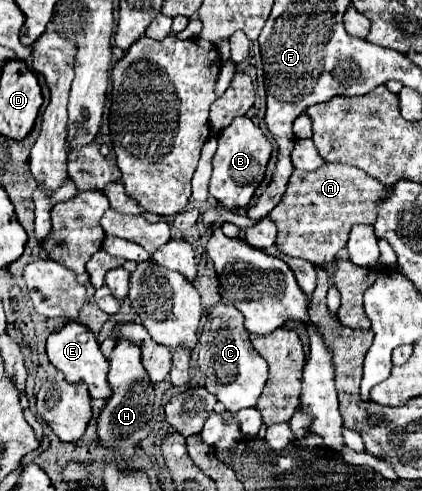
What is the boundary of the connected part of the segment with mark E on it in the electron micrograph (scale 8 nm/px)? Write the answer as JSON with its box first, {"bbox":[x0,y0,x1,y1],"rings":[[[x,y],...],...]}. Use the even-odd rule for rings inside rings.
{"bbox":[46,321,110,399],"rings":[[[68,321],[62,329],[50,333],[50,337],[46,341],[46,351],[48,351],[50,363],[56,369],[60,369],[70,383],[84,381],[88,385],[90,397],[94,397],[94,399],[106,399],[108,397],[108,393],[110,393],[110,385],[106,381],[108,361],[100,353],[98,341],[96,341],[96,337],[94,337],[94,333],[90,329],[86,329],[84,325],[80,325],[76,321]]]}

